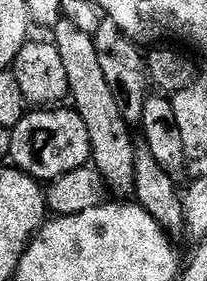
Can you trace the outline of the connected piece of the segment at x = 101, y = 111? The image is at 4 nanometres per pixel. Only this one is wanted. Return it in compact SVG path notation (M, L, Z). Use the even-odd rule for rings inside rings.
M60 19L59 23L54 26L53 33L55 33L53 43L58 53L61 54L62 65L65 66L70 99L75 99L73 107L76 112L81 114L81 118L89 130L91 164L101 174L101 178L107 183L108 189L112 193L115 191L119 195L116 197L130 197L135 190L135 150L137 140L135 141L131 137L131 132L133 132L132 125L127 124L125 118L121 116L120 108L117 107L112 91L109 90L109 85L105 82L104 73L97 58L97 49L94 46L94 35L85 30L77 30L77 26L73 26L73 22L65 19Z

